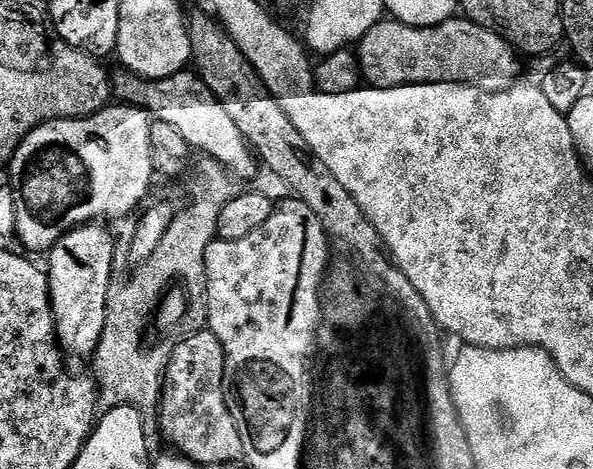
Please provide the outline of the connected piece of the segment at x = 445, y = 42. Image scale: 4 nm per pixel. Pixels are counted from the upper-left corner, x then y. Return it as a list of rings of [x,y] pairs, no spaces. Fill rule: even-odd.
[[[383,19],[371,27],[358,44],[358,68],[363,80],[373,89],[403,85],[473,85],[482,91],[497,93],[517,84],[519,60],[516,50],[507,41],[467,19],[451,19],[427,29]]]

